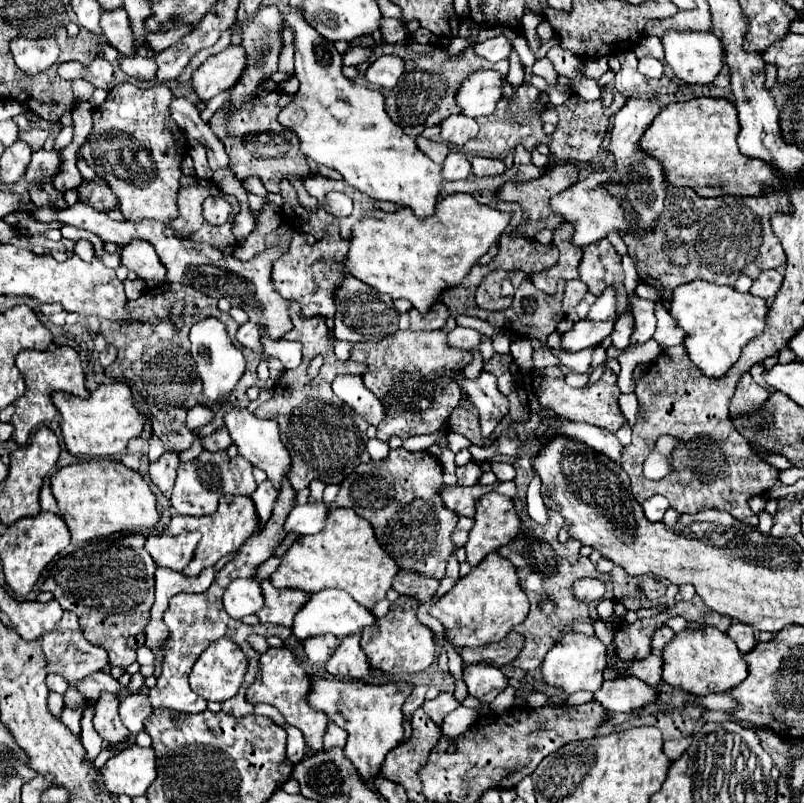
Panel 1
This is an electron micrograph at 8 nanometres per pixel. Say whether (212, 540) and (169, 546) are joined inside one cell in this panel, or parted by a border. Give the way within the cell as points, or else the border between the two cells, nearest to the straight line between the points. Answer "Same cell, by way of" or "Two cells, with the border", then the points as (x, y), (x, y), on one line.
Two cells, with the border (166, 533), (175, 534), (198, 531), (202, 535), (195, 549), (193, 560), (183, 571)

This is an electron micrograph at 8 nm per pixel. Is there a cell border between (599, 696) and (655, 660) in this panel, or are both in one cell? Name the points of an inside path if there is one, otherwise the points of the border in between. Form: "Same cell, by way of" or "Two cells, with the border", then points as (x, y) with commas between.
Two cells, with the border (604, 680), (615, 680), (624, 676), (631, 676), (637, 677), (637, 679), (641, 679), (647, 685), (656, 688)

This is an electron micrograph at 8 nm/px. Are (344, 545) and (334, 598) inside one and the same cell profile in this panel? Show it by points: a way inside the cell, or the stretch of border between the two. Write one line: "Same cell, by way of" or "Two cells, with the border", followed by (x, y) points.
Two cells, with the border (309, 594), (318, 593), (323, 589), (342, 589), (344, 592), (349, 593), (359, 605), (371, 610)

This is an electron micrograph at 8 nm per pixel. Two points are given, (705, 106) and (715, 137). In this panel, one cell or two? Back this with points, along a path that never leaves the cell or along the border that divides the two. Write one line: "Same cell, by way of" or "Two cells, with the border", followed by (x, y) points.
Same cell, by way of (708, 135)

